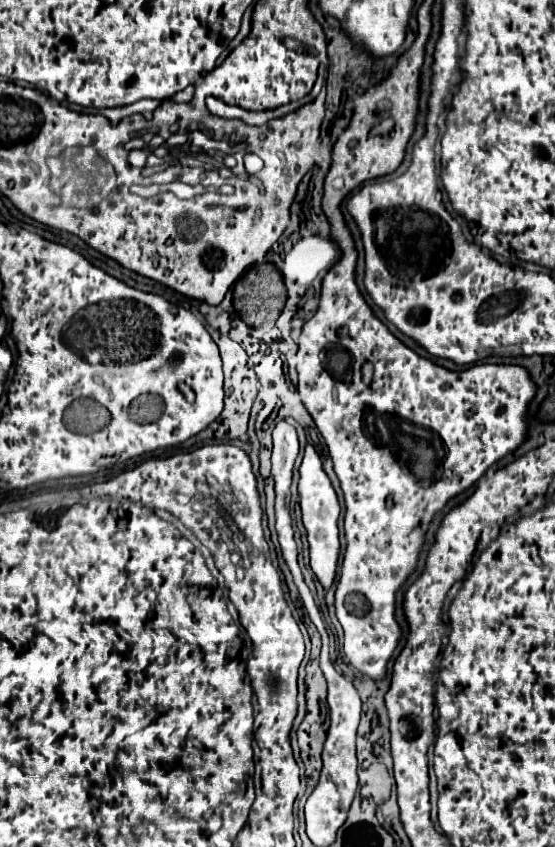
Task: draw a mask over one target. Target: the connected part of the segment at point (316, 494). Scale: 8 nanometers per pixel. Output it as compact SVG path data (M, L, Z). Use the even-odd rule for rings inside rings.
M307 444L305 446L305 456L303 464L299 468L299 504L301 504L301 518L303 526L307 528L307 540L309 540L309 552L311 552L311 568L317 576L317 580L323 584L325 590L329 590L335 582L335 572L337 572L337 562L339 562L339 514L341 506L337 500L337 494L331 486L329 476L323 470L323 462L317 454L317 450Z

